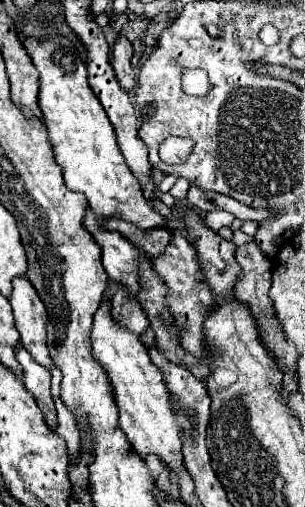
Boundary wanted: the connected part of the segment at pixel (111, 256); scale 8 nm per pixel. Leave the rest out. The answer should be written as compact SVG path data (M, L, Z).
M90 207L84 213L84 229L94 237L102 249L102 265L110 279L126 285L136 297L138 293L138 251L136 247L116 231L102 229L102 217Z

